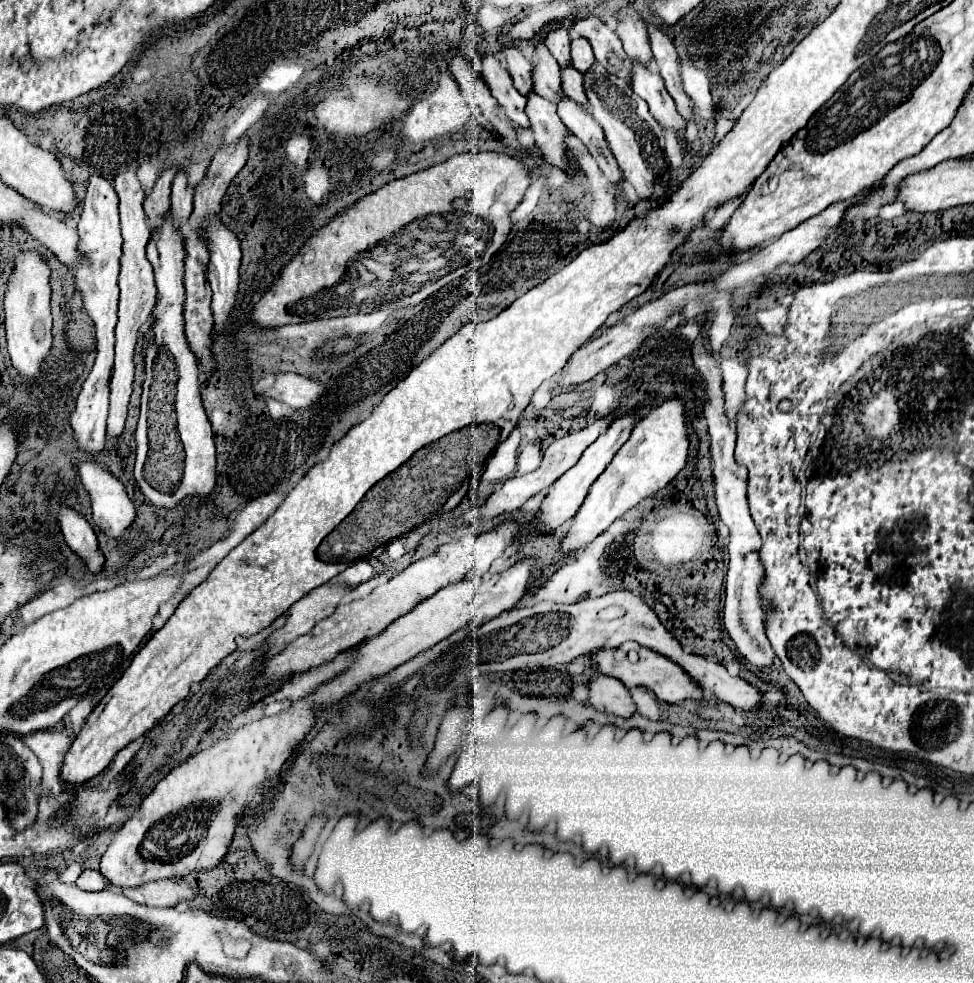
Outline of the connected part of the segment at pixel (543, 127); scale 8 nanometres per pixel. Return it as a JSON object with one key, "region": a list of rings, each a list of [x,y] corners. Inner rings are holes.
{"region":[[[532,93],[528,97],[528,117],[532,123],[532,131],[536,135],[536,145],[540,147],[544,159],[566,171],[570,177],[574,177],[578,173],[578,169],[572,167],[572,157],[568,155],[568,145],[566,145],[566,137],[568,137],[568,129],[564,127],[564,123],[560,121],[558,113],[556,113],[556,105],[548,103],[546,99],[542,99],[540,95]],[[556,157],[562,157],[564,163],[554,161]]]}

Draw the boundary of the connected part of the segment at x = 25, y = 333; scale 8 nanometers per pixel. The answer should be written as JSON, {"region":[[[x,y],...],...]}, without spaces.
{"region":[[[22,253],[16,259],[16,267],[10,275],[6,305],[6,337],[12,365],[24,377],[38,377],[40,365],[48,357],[52,347],[52,315],[50,315],[50,269],[48,263],[38,253]]]}

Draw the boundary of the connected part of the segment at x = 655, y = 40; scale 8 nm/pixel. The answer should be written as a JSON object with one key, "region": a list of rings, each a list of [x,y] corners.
{"region":[[[654,25],[648,27],[648,33],[650,33],[656,69],[662,75],[668,93],[674,97],[680,115],[684,115],[686,121],[692,121],[694,119],[692,103],[690,103],[688,95],[682,91],[682,77],[680,77],[680,69],[678,69],[678,53],[676,53],[674,45],[670,43],[670,39],[660,29],[656,29]]]}

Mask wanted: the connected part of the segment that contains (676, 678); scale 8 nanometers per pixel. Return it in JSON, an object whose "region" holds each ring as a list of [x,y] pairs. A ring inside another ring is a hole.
{"region":[[[628,643],[620,649],[598,649],[596,655],[592,657],[592,663],[596,663],[604,675],[612,675],[612,677],[620,679],[628,689],[634,685],[648,687],[660,701],[666,701],[666,703],[682,703],[686,699],[700,701],[704,695],[704,689],[698,685],[698,681],[694,677],[690,677],[678,663],[674,663],[672,659],[668,659],[648,647],[642,647],[638,643]],[[630,651],[638,655],[636,663],[630,661]]]}

